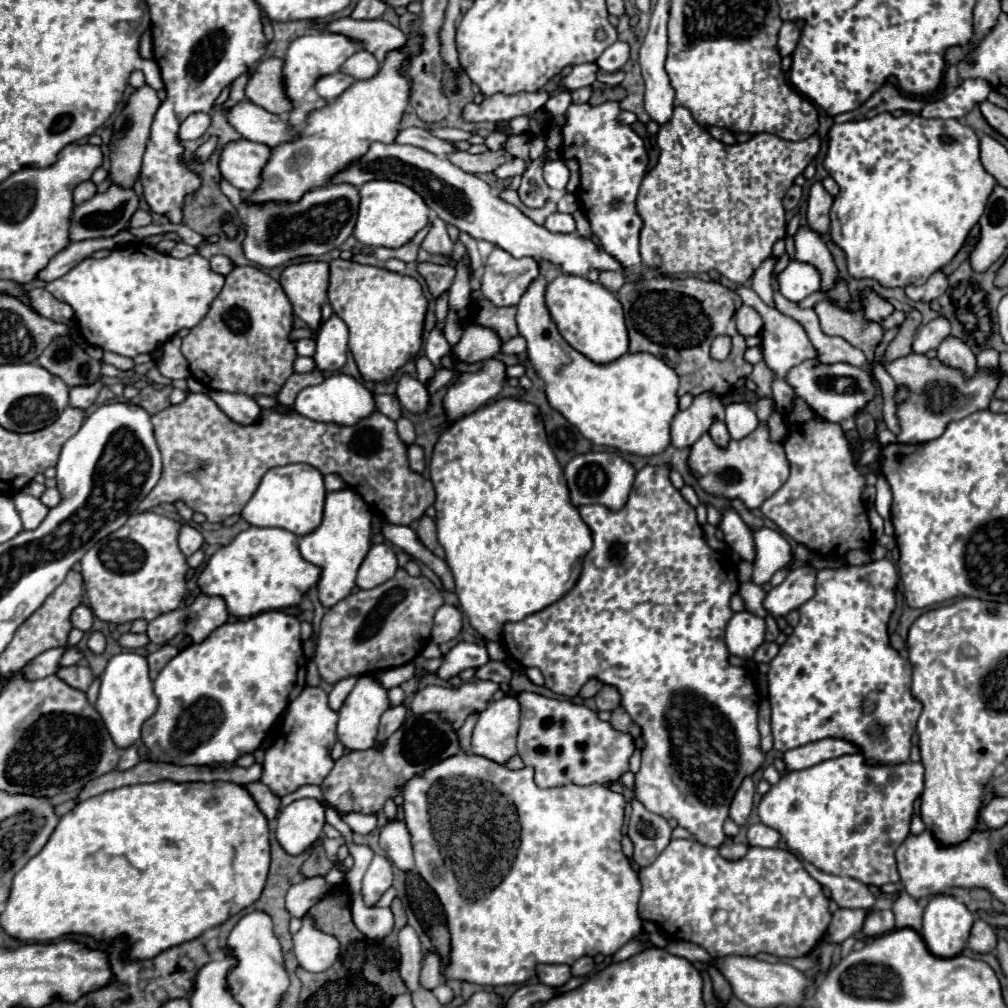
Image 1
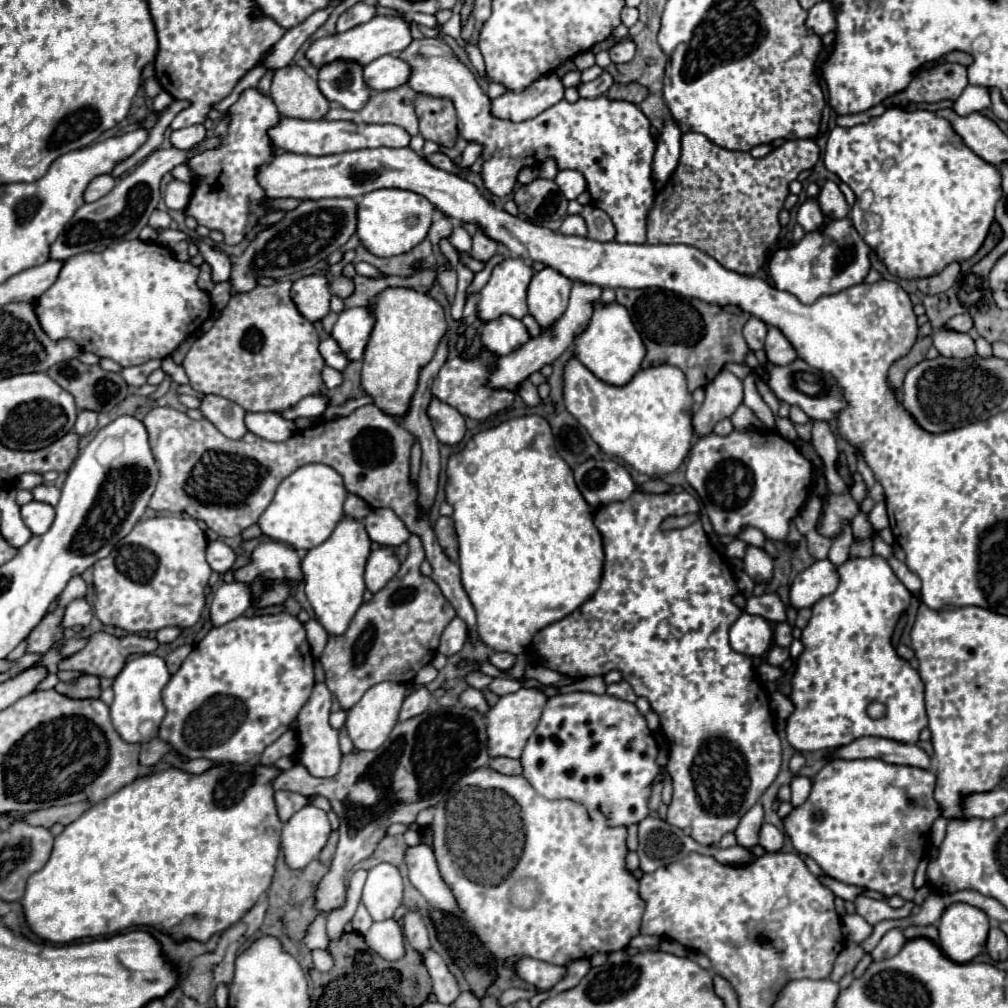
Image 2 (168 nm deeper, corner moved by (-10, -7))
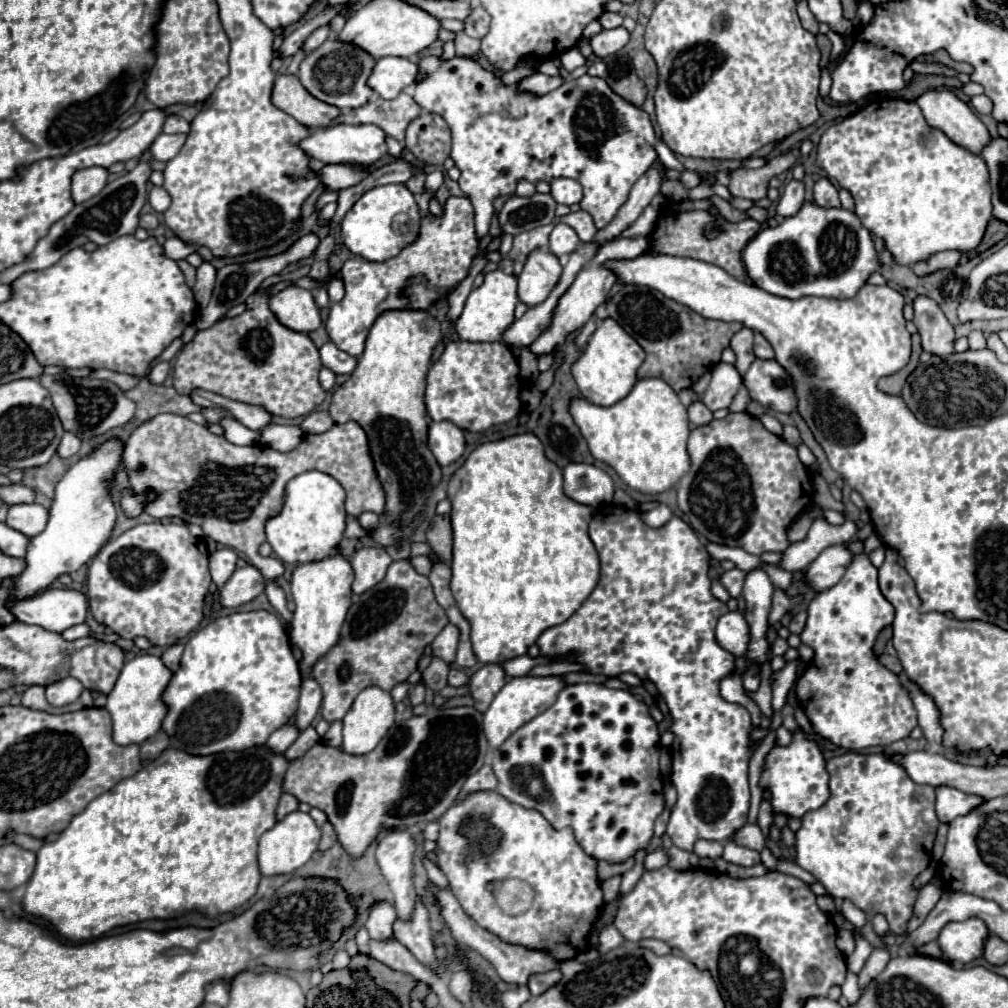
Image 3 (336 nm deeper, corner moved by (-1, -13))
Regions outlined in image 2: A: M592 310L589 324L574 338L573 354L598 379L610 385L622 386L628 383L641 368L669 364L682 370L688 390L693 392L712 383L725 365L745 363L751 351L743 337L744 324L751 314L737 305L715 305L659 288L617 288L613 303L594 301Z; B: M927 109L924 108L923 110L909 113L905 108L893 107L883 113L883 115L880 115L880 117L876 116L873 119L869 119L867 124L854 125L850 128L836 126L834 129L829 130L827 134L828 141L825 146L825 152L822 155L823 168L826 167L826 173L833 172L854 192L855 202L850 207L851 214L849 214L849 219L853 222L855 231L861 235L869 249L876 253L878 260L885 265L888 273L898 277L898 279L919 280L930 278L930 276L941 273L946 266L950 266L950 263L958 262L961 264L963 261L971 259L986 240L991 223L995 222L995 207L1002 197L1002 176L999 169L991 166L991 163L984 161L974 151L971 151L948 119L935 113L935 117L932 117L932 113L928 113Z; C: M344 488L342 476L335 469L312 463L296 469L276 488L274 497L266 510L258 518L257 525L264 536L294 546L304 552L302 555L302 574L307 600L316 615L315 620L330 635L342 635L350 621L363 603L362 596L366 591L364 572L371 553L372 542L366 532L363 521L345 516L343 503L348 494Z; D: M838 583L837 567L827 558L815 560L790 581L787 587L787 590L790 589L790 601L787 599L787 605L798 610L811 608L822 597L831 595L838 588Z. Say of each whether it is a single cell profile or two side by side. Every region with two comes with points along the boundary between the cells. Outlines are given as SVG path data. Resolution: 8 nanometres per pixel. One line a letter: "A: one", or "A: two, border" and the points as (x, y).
A: two, border (615, 300), (626, 309), (644, 345), (645, 354), (640, 363), (641, 367)
B: one
C: two, border (345, 516), (322, 542), (304, 552)
D: one

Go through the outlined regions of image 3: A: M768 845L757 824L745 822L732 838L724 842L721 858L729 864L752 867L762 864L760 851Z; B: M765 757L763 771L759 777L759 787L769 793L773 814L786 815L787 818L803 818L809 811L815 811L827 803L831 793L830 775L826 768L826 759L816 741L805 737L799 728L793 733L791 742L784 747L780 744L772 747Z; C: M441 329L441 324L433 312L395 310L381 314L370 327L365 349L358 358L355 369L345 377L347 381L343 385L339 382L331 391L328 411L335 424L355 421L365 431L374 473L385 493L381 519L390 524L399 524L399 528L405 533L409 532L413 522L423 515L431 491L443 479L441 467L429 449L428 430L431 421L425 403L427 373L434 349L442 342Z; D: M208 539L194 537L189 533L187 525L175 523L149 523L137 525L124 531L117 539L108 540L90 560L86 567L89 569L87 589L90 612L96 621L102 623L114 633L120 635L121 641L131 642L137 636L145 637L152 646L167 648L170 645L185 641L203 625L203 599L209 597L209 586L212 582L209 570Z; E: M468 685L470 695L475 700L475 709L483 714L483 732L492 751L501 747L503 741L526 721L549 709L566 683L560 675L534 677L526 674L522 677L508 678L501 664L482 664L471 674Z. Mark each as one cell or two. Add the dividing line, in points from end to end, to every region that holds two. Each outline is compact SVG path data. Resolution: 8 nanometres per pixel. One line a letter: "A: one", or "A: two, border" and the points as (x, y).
A: two, border (732, 837), (736, 844), (759, 852)
B: one
C: one
D: one
E: two, border (508, 678), (494, 695), (484, 714)

